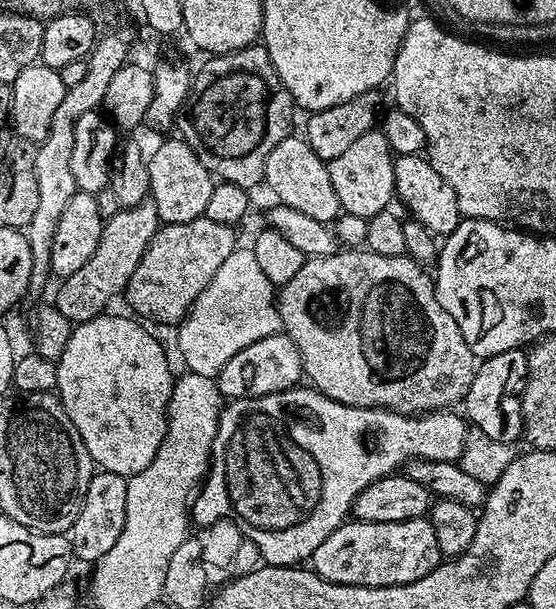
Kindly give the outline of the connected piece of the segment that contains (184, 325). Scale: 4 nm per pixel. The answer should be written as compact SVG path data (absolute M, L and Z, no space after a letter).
M237 249L216 270L212 282L196 298L193 308L177 325L178 352L185 367L196 374L217 377L228 358L240 354L244 346L268 338L282 327L276 303L276 288L264 278L256 263L256 254L248 249Z

